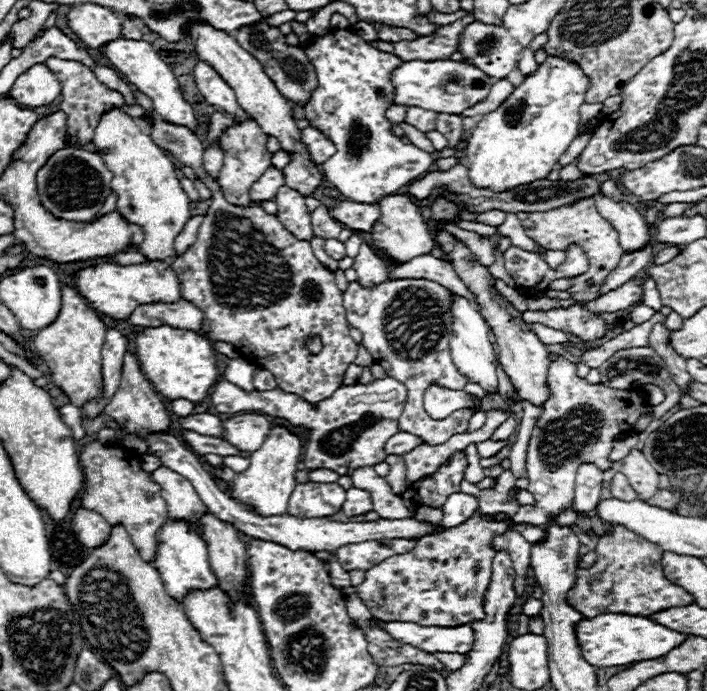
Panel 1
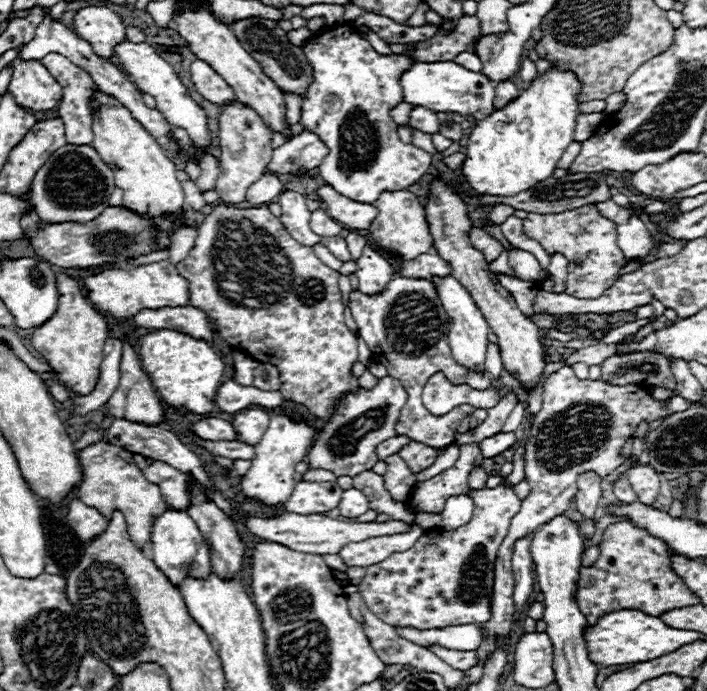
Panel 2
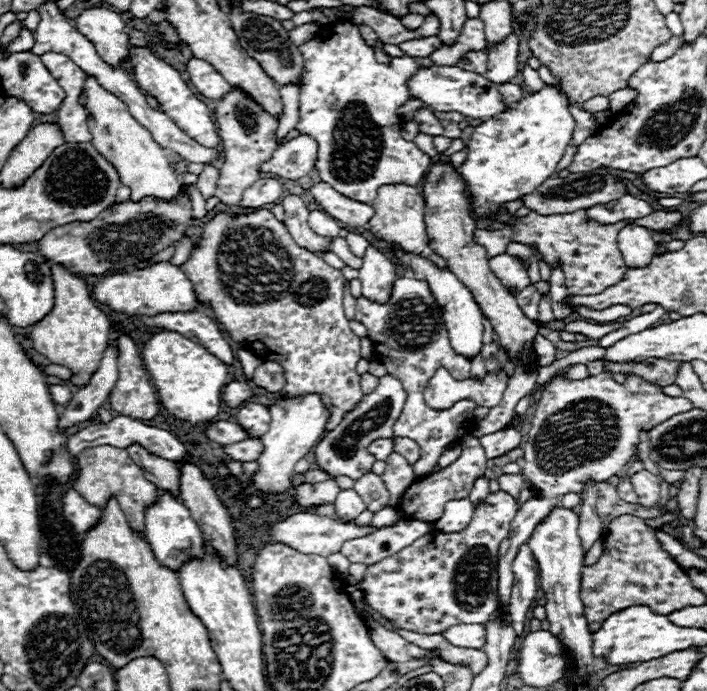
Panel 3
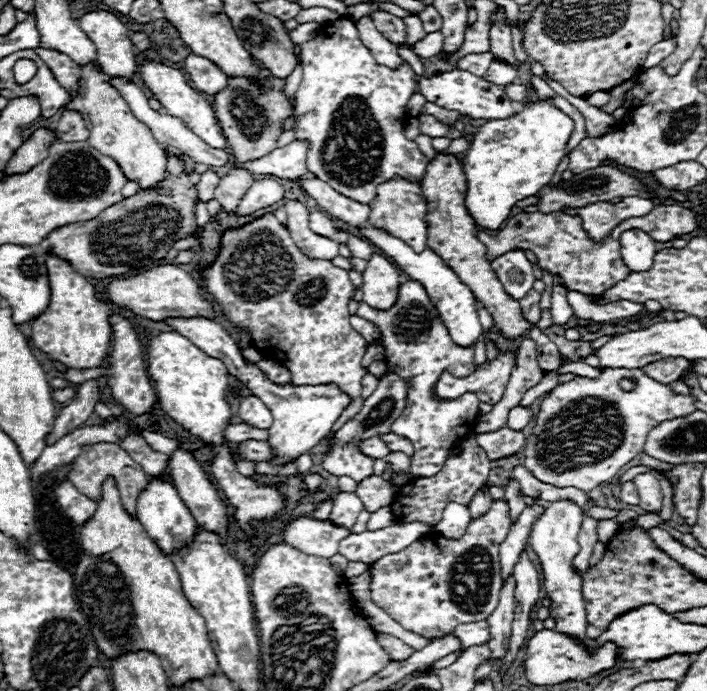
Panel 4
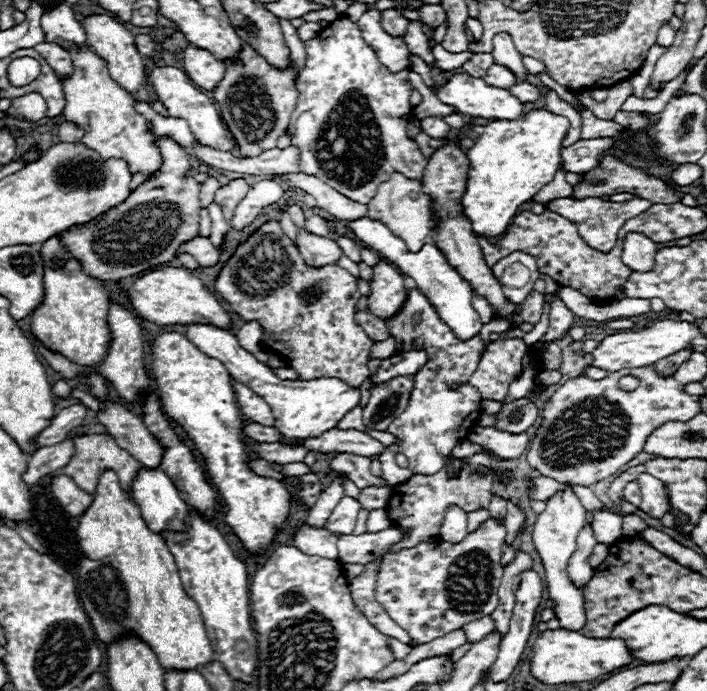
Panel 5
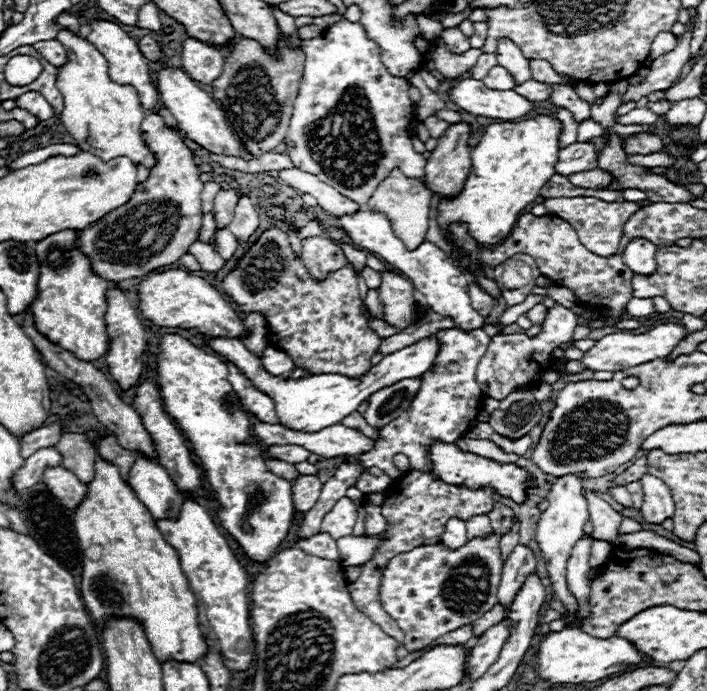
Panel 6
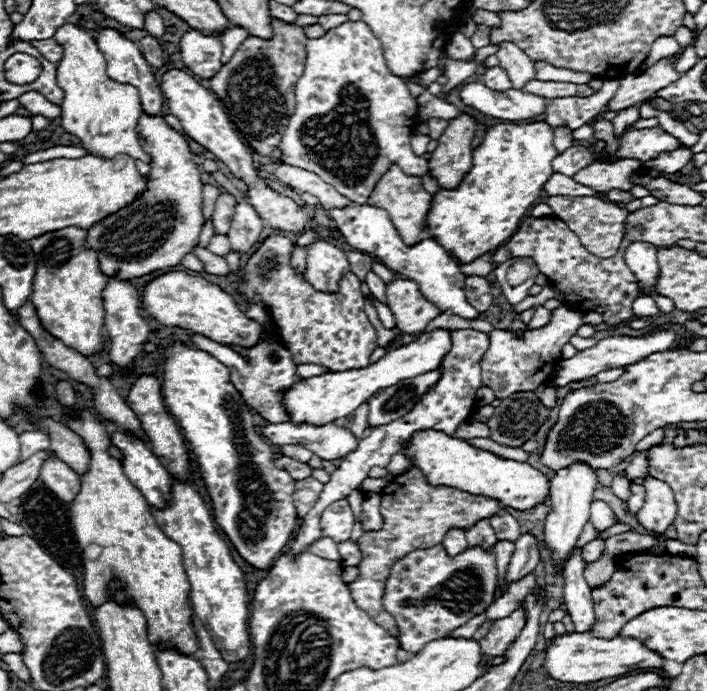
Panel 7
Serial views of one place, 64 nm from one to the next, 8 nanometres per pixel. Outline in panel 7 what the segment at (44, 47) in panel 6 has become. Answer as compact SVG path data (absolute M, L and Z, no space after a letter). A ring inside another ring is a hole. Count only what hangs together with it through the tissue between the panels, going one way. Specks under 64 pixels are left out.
M52 38L52 40L34 40L32 42L36 48L38 48L38 52L46 58L46 60L50 60L50 62L54 62L54 64L58 64L60 60L62 60L62 46Z

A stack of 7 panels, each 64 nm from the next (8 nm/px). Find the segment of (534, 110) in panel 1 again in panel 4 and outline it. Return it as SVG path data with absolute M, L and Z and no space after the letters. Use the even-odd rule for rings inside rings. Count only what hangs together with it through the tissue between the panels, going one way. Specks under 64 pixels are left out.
M552 100L526 102L516 116L504 120L490 120L478 128L464 160L464 174L468 178L466 208L480 228L498 230L518 200L534 196L544 184L552 180L556 166L566 154L566 142L570 140L572 130L574 130L572 118L566 116L560 108L556 108Z

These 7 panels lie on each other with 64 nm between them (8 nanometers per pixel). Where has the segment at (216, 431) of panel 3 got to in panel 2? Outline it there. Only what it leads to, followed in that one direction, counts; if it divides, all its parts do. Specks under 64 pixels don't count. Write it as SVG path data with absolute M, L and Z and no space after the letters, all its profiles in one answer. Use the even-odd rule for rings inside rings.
M204 416L198 422L192 422L190 426L198 436L202 436L206 440L234 440L234 436L236 436L236 432L228 420L214 418L214 416Z

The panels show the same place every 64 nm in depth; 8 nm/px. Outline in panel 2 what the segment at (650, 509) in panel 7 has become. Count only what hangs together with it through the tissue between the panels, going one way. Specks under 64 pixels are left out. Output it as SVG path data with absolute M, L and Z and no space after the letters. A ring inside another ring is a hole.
M628 464L626 472L628 476L628 482L632 484L638 500L642 504L652 504L656 498L658 498L658 488L660 488L660 478L658 478L658 472L648 466L648 464Z

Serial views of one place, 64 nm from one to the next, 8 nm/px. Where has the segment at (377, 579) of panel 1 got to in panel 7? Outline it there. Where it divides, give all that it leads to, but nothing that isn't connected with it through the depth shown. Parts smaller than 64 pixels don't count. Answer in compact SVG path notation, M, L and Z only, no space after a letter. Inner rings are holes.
M444 546L424 548L400 558L386 580L382 604L394 616L400 630L398 642L406 652L420 652L428 642L448 636L452 630L482 614L492 602L498 582L496 554L480 546L466 548L460 556L448 556Z

